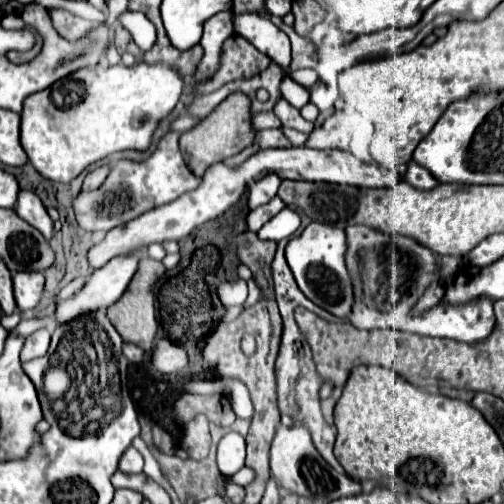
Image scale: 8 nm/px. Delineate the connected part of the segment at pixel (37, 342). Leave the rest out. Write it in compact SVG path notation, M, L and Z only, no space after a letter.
M40 328L34 334L26 336L22 352L20 352L20 358L26 362L26 360L32 360L32 358L38 358L38 356L46 354L48 344L50 344L50 330Z

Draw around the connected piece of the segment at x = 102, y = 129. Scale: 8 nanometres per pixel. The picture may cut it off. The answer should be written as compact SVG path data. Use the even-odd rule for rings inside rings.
M140 62L130 68L124 64L98 64L94 68L82 68L54 82L52 86L26 96L20 114L20 144L28 154L28 162L44 178L68 184L86 166L104 160L112 152L128 148L146 150L152 144L152 132L156 124L172 112L182 96L182 88L184 84L180 74L166 64L148 66L146 62Z

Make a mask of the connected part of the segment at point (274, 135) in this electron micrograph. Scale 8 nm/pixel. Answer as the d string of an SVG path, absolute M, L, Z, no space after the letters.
M258 130L256 142L260 148L286 148L290 142L282 136L280 130Z

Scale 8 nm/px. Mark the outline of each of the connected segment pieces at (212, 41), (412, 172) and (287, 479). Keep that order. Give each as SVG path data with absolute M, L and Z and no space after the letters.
M218 12L210 18L210 22L204 22L204 34L202 34L202 48L204 48L204 58L202 64L198 66L196 78L192 84L210 78L218 66L220 66L220 52L222 52L222 42L234 34L234 24L232 24L232 12Z
M414 160L410 162L408 172L406 172L404 178L406 178L408 184L412 184L414 188L420 188L420 190L430 190L430 188L434 188L434 186L440 184L440 182L434 180L434 176L430 172L426 172L426 168L418 166Z
M278 426L272 446L270 446L270 472L276 478L278 486L298 494L306 496L310 500L322 500L322 502L332 502L344 496L354 496L362 492L360 482L352 480L350 476L336 476L334 470L328 466L328 462L318 454L318 450L312 444L310 432L306 426L292 426L284 428Z

